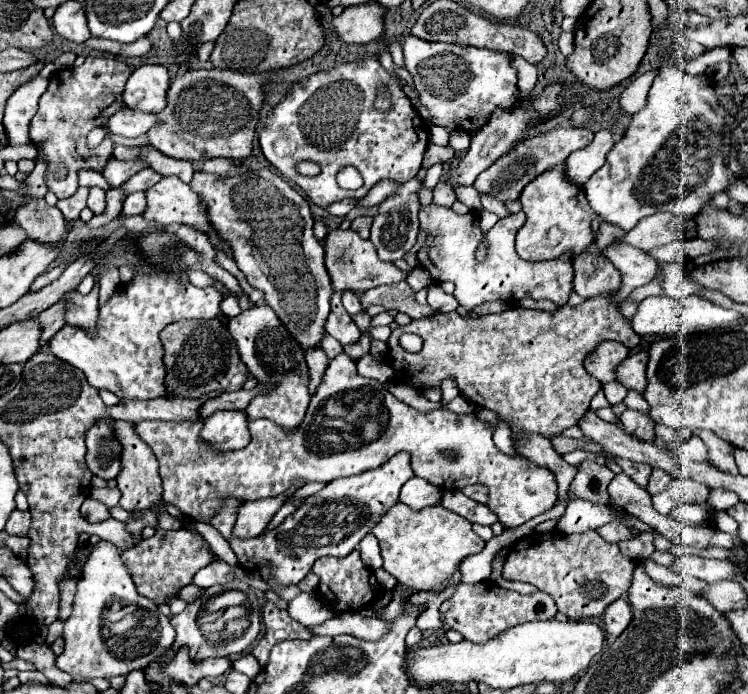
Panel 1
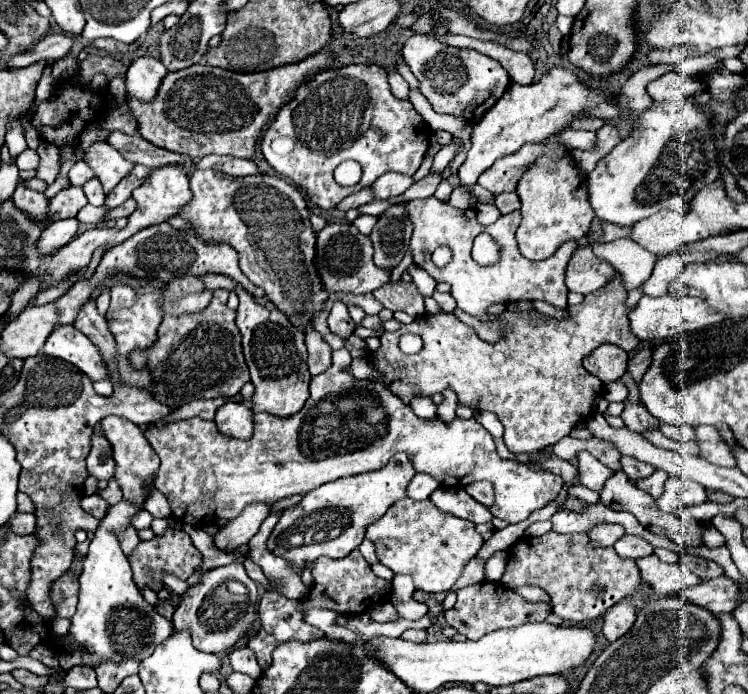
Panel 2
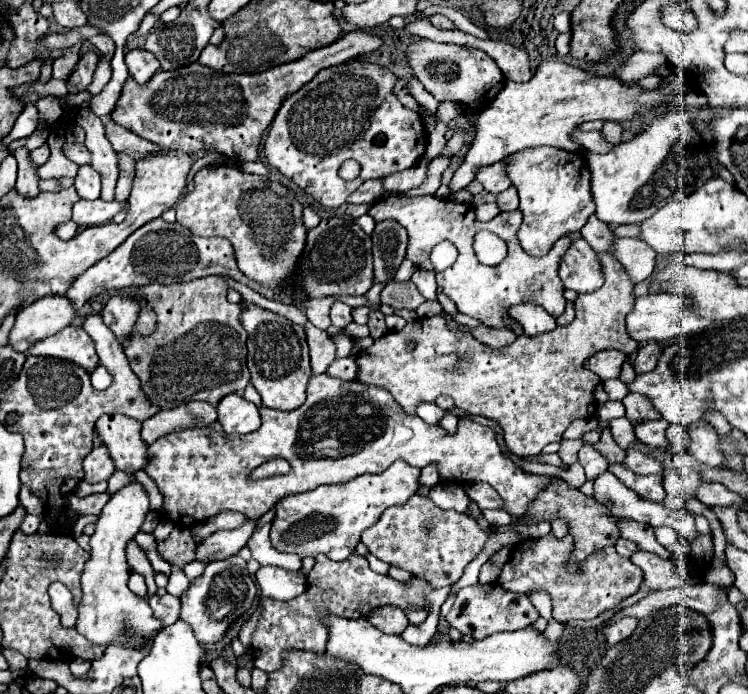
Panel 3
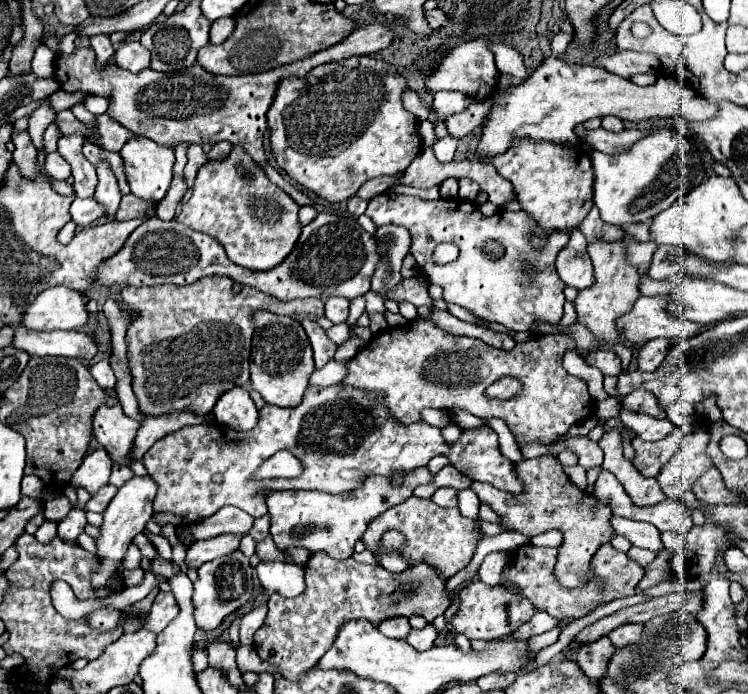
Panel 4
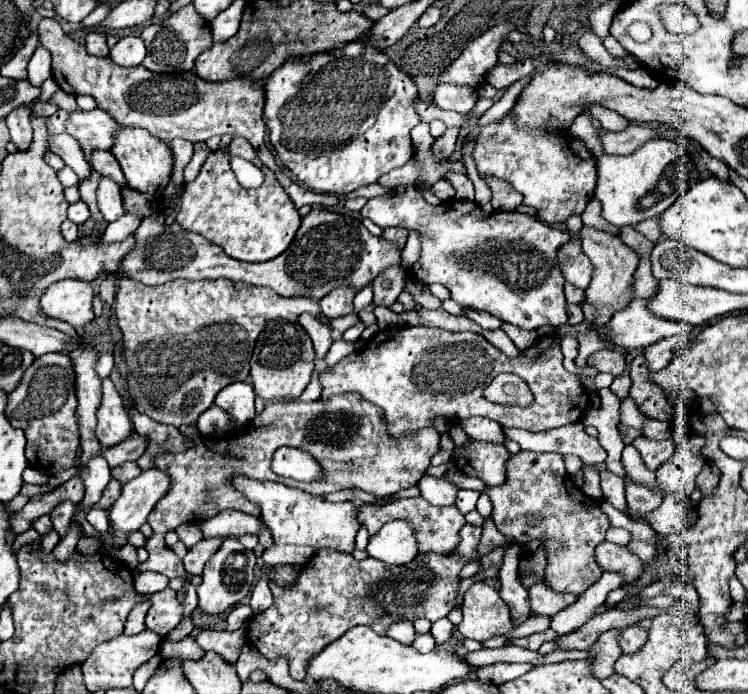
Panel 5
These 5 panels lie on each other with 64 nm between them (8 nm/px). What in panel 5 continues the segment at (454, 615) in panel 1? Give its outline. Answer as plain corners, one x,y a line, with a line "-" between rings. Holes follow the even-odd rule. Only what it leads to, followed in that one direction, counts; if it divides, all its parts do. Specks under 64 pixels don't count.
474,582
464,594
462,622
456,628
464,638
478,642
508,634
514,628
510,606
500,598
496,588
484,582

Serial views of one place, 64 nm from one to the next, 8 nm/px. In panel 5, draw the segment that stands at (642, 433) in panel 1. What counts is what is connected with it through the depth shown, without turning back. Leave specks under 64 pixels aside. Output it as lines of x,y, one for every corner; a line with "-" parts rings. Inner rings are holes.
642,354
634,358
630,376
632,376
632,388
628,396
636,402
640,412
656,420
672,420
672,406
668,406
664,390
648,380
650,370
646,368

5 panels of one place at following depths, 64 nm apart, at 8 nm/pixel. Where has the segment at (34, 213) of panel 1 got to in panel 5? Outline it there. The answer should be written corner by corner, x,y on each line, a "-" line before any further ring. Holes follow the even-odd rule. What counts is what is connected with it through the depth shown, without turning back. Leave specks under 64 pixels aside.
20,106
14,112
10,112
6,124
10,128
10,136
18,152
28,150
32,142
32,126
30,126
30,112
26,110
26,106

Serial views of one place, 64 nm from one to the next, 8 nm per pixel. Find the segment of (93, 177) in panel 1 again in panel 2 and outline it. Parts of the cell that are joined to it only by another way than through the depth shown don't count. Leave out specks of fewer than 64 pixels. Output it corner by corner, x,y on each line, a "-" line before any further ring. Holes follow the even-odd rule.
84,160
76,162
76,164
70,168
68,176
70,176
70,180
72,180
72,184
74,184
74,186
82,186
82,184
86,184
88,180
96,178
96,174
92,172
92,168
88,168

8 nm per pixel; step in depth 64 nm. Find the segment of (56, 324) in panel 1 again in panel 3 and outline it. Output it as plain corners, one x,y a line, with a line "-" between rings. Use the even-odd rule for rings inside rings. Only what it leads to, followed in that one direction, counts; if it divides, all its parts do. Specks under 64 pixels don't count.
156,218
134,234
126,238
114,252
110,252
104,260
96,262
82,276
74,280
74,284
66,290
64,296
72,300
72,308
82,310
86,302
94,296
100,296
110,290
120,290
126,286
146,286
146,284
174,284
174,282
190,282
202,276
230,276
246,286
254,282
244,276
236,263
233,247
226,238
200,238
194,236
188,228
176,224
168,224
162,218

